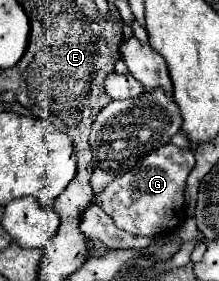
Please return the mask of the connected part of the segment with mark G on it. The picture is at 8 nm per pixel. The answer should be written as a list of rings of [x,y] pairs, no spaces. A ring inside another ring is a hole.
[[[167,143],[139,161],[139,167],[123,177],[115,179],[99,197],[103,211],[115,221],[115,225],[133,235],[161,235],[175,229],[185,218],[184,191],[187,175],[195,165],[191,149],[179,149]]]

